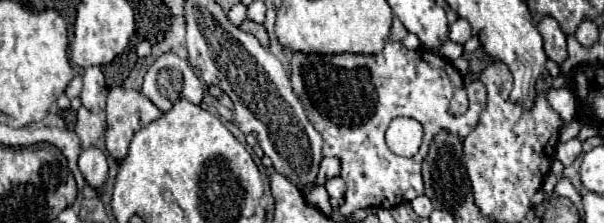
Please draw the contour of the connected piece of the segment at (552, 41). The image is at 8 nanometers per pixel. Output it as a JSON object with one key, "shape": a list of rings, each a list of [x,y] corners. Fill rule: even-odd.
{"shape":[[[543,17],[537,25],[543,37],[543,49],[551,61],[561,65],[567,59],[567,39],[553,17]]]}

